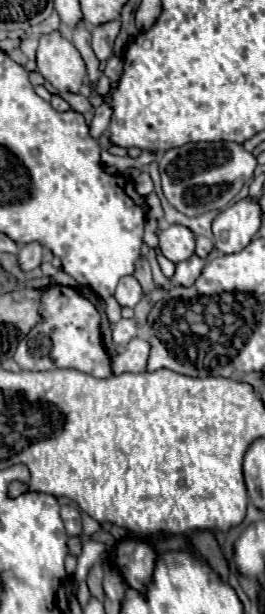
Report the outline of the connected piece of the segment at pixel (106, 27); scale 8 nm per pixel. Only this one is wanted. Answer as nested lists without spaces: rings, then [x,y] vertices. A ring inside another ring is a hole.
[[[119,20],[115,22],[109,22],[109,24],[103,24],[103,26],[97,26],[91,30],[93,34],[93,52],[95,56],[99,58],[99,68],[105,70],[105,62],[113,56],[113,42],[119,34]]]

